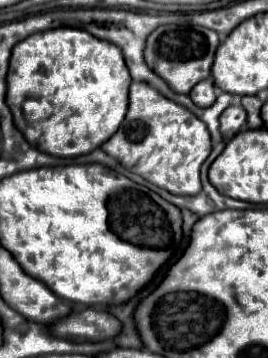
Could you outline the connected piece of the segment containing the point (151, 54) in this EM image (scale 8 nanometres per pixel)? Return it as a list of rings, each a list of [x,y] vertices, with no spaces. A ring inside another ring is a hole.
[[[158,26],[146,40],[146,62],[150,68],[156,70],[158,76],[162,76],[168,86],[174,92],[188,94],[200,80],[210,76],[210,68],[214,62],[214,52],[218,48],[220,40],[218,34],[204,26]]]

